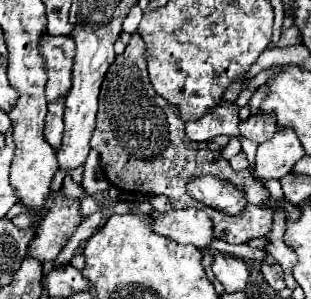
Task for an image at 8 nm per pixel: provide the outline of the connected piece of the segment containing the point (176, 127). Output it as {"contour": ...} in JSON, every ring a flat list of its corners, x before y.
{"contour":[[132,33,126,51,116,57,112,69,108,69,104,77,104,85,100,89,100,107,96,117,96,129,90,139,92,149,100,155,100,167,110,181,110,185,118,187,126,193,140,195,166,195,174,209,198,207,204,209,202,203,192,199,186,193,186,185,192,177,214,175,220,177,248,197,248,209,240,213,240,217,228,217,228,213,220,213,218,209,210,209,210,219,214,221,216,235,226,243,246,243,254,237,266,237,272,231,274,213,262,203,270,197,268,189,256,181,252,181,252,173,234,171,220,151,210,151,206,143,188,139,184,131,184,121,176,107,166,105,158,111,158,93,152,89,152,83,146,73,144,59,144,39,140,33]]}

